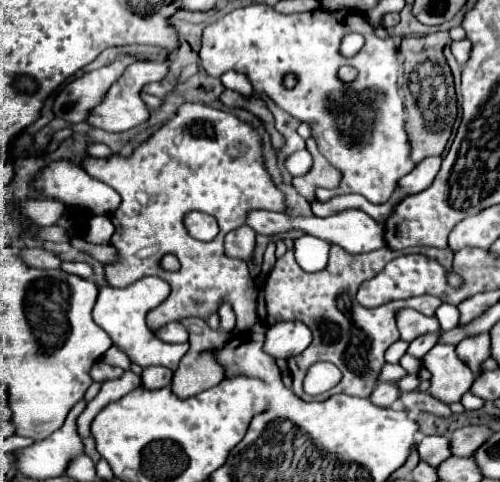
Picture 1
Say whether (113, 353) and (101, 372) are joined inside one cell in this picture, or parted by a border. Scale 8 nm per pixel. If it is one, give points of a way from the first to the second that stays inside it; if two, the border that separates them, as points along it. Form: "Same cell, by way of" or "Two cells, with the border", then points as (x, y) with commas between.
Two cells, with the border (101, 359), (105, 363), (107, 363), (107, 365), (124, 369), (124, 371)

